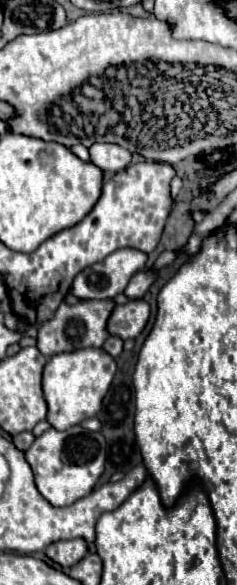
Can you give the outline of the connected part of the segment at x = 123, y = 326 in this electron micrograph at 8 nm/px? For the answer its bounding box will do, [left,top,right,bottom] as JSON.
[107,300,151,340]

